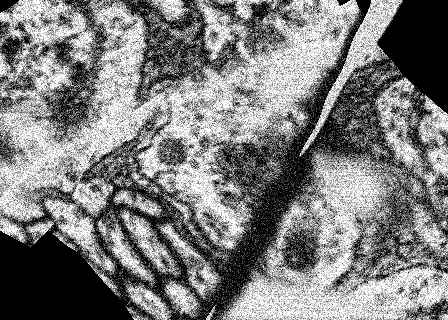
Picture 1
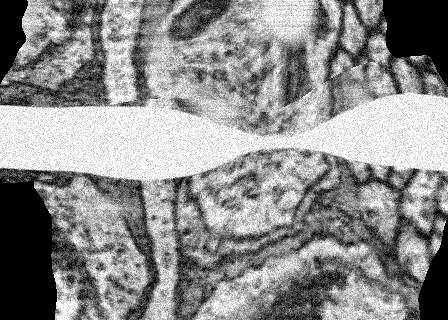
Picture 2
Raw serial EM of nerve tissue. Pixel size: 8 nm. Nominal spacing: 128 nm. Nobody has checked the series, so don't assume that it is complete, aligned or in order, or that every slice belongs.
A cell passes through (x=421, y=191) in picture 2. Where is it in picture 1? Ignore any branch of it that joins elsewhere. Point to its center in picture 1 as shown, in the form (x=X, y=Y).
(x=69, y=218)

